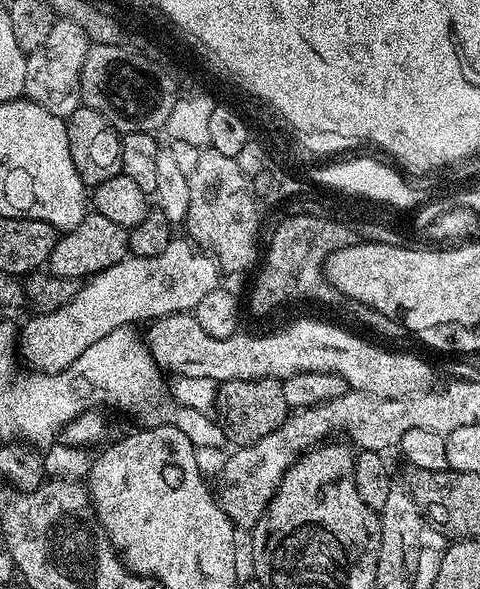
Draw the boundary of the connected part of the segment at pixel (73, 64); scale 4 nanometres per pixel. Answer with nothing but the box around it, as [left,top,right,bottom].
[24,20,90,118]

